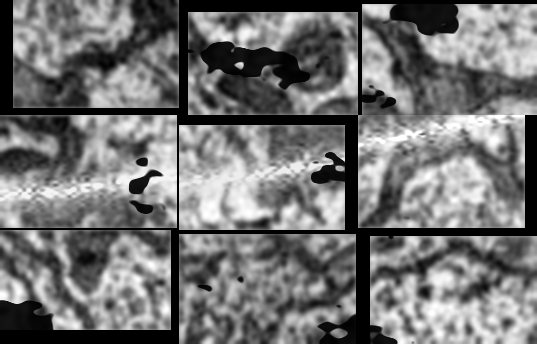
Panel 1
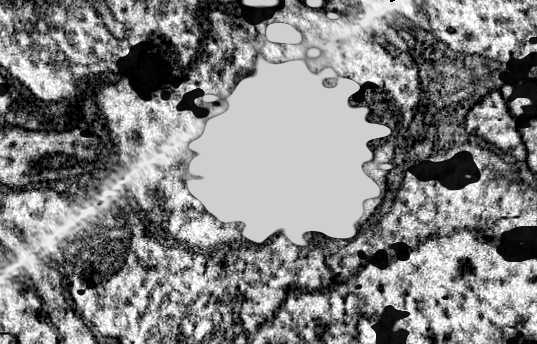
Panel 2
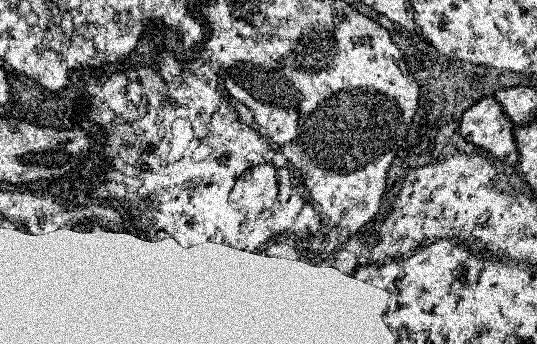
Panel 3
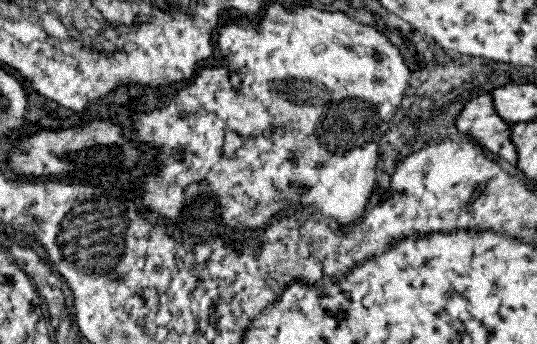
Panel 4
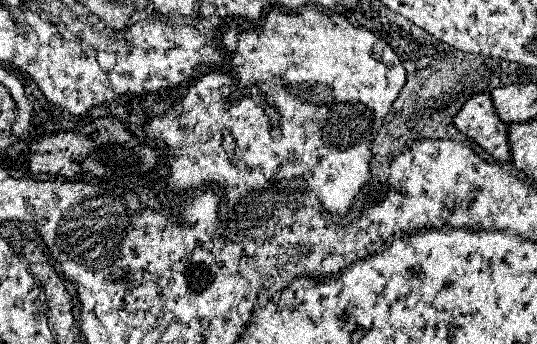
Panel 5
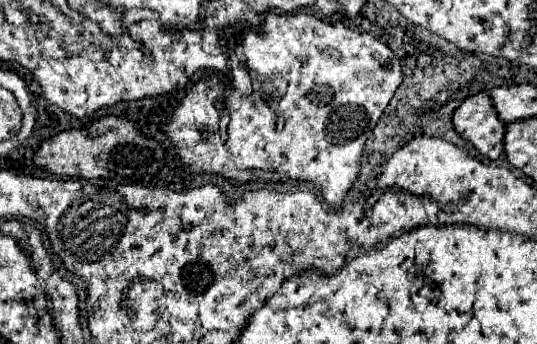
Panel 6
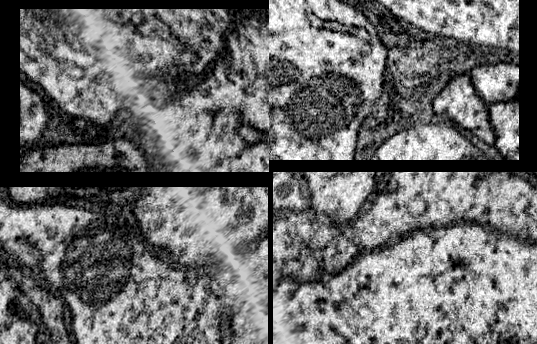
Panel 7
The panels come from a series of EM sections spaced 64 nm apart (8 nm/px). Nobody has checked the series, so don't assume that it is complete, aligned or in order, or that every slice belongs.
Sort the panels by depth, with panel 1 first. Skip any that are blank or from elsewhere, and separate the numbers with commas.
1, 3, 2, 7, 4, 5, 6

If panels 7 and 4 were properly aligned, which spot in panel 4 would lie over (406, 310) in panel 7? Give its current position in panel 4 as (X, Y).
(408, 319)

